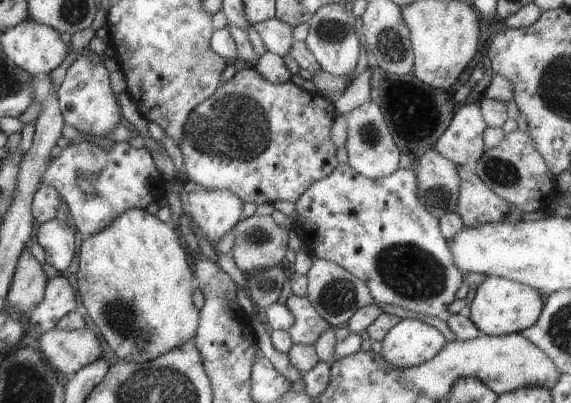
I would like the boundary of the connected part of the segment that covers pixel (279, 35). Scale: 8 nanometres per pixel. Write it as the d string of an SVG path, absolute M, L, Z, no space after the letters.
M271 18L253 25L266 48L282 57L290 55L294 43L293 28L280 19Z

